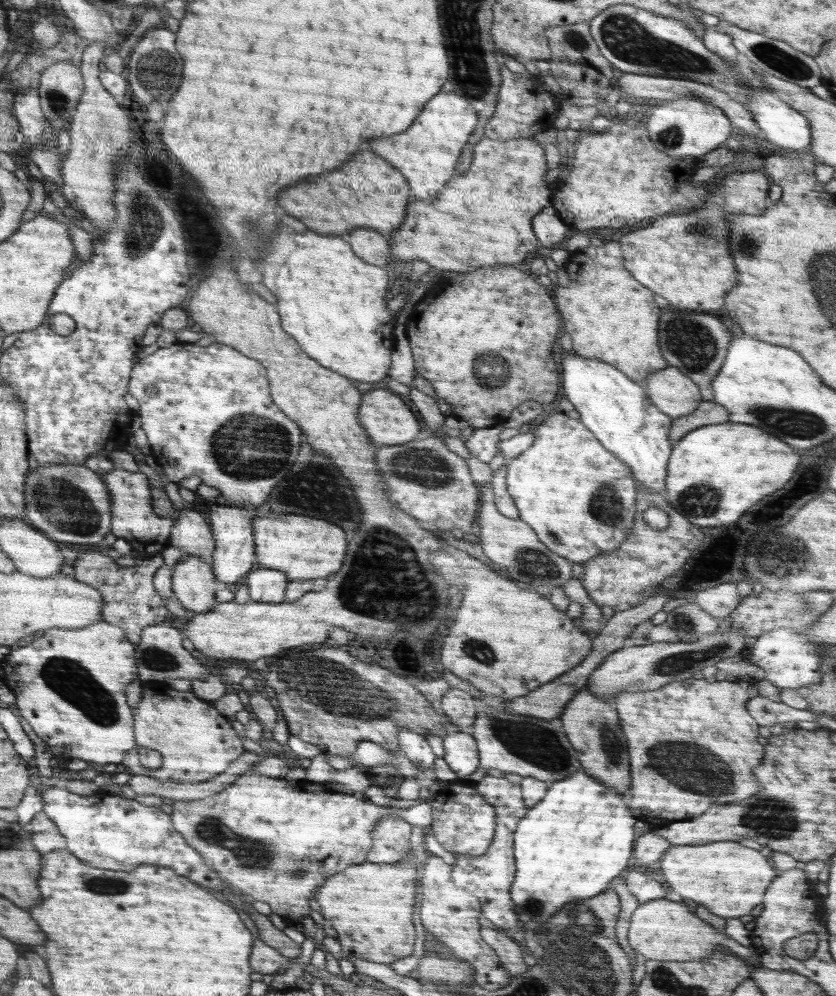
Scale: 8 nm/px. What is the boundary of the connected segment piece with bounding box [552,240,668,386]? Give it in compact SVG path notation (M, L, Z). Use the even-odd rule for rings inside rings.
M608 240L602 246L590 246L578 254L571 254L566 263L566 273L571 282L568 288L558 288L552 298L556 298L557 310L563 320L562 328L571 338L573 350L584 358L604 360L604 363L620 369L626 377L643 385L648 373L654 373L666 368L667 363L658 346L658 320L660 308L654 304L654 292L636 282L630 272L622 264L620 242Z

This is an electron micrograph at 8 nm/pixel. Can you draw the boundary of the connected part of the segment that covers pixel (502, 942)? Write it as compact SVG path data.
M481 927L480 936L491 946L501 960L501 965L509 972L511 980L529 967L524 963L524 953L511 938L492 928Z

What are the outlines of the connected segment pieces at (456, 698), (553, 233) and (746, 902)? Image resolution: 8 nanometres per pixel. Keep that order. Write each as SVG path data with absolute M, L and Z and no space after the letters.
M450 687L440 698L443 713L449 723L459 732L472 735L474 720L476 719L477 701L466 691Z
M550 206L550 208L544 208L532 220L534 234L536 234L536 238L542 246L556 246L558 244L558 247L563 247L568 239L569 229L567 224L564 226L564 220L556 214L556 210Z
M738 842L672 846L659 862L662 868L655 866L653 871L660 879L668 880L664 882L666 887L676 890L684 898L692 898L694 902L706 906L710 912L716 912L716 916L722 918L738 918L762 904L766 889L779 873L770 866L766 856Z

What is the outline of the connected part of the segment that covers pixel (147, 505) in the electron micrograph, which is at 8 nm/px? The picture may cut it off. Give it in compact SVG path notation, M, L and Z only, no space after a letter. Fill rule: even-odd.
M114 466L109 473L100 474L111 496L111 532L116 538L124 538L131 550L138 552L142 559L151 559L161 554L170 544L171 530L175 526L174 518L164 518L152 512L152 493L147 476Z

